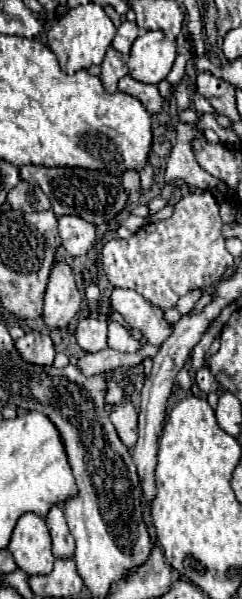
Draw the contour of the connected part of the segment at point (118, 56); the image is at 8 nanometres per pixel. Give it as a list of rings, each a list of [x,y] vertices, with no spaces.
[[[108,47],[106,57],[102,61],[102,85],[108,93],[116,93],[118,91],[118,79],[128,75],[128,67],[126,67],[126,59],[120,51],[116,51],[114,47]]]

